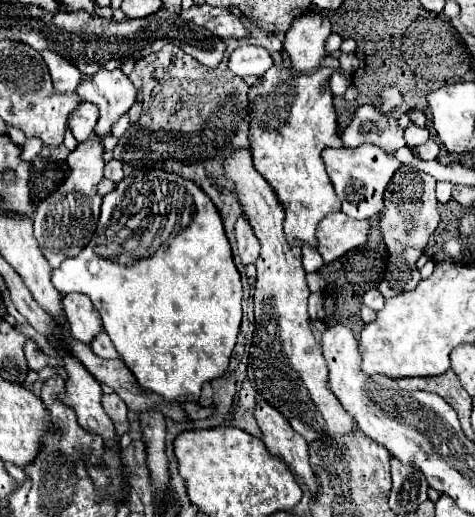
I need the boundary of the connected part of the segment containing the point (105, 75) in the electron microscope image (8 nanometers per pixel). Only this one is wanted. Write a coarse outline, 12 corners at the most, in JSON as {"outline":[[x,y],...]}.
{"outline":[[122,70],[84,76],[78,94],[100,108],[96,134],[110,134],[136,88]]}

